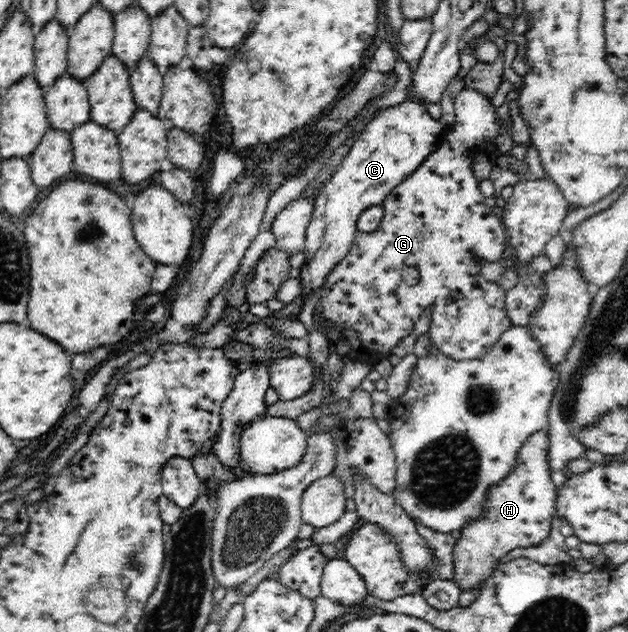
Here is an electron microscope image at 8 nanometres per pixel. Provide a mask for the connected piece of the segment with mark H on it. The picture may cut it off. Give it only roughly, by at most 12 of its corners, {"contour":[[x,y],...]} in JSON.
{"contour":[[549,438],[521,447],[489,489],[485,519],[455,547],[461,589],[487,579],[511,549],[549,537],[555,492]]}

